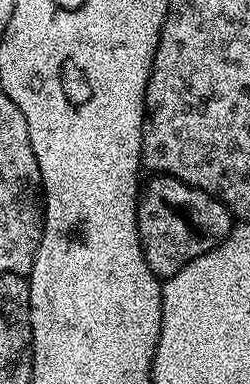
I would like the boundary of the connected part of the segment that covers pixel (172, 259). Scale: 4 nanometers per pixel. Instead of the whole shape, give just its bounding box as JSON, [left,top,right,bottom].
[138,177,232,280]

